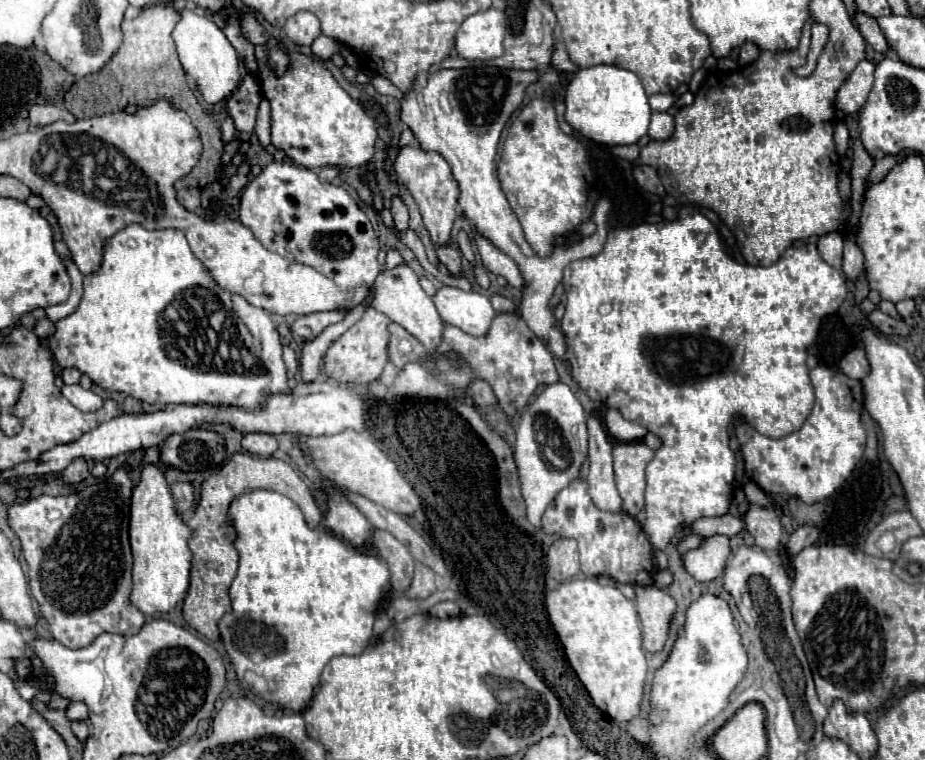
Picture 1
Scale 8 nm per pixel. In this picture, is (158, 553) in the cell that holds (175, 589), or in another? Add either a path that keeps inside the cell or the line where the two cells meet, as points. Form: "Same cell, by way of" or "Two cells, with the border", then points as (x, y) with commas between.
Same cell, by way of (177, 586)

